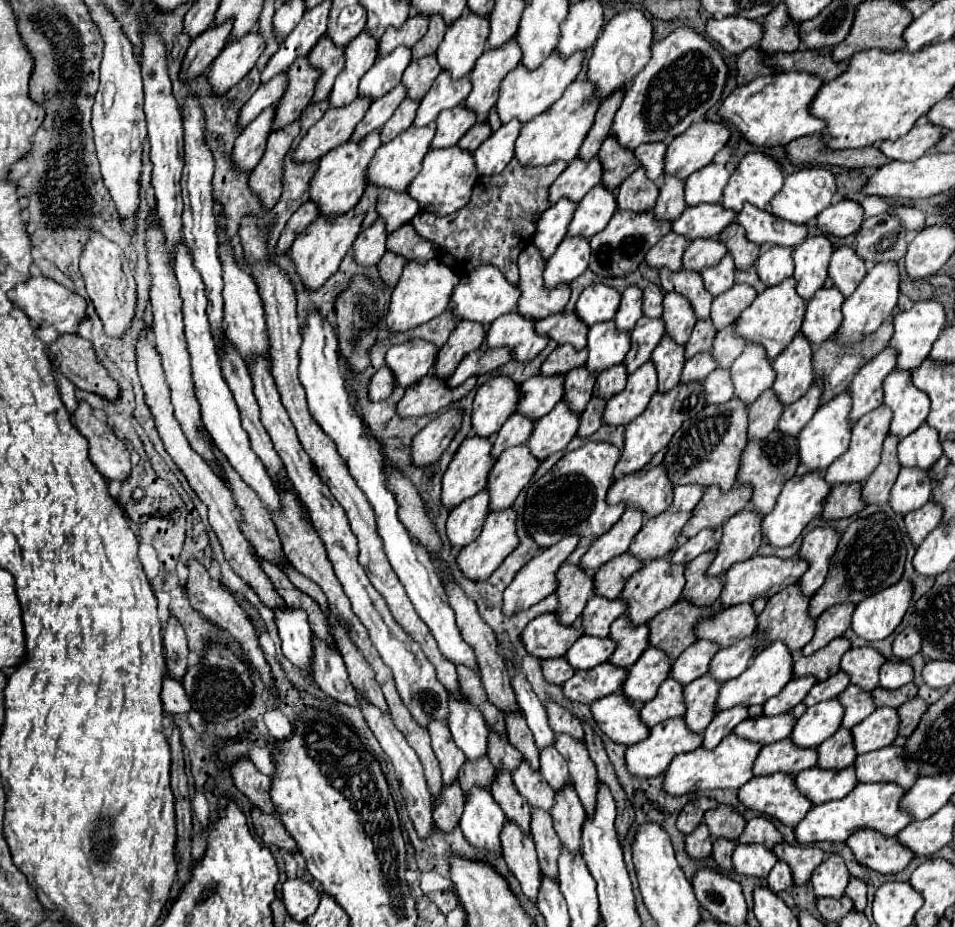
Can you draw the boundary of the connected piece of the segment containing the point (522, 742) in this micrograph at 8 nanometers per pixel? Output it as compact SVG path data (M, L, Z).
M507 715L507 737L509 743L523 753L523 759L531 765L531 771L539 771L539 751L531 739L531 731L523 715Z

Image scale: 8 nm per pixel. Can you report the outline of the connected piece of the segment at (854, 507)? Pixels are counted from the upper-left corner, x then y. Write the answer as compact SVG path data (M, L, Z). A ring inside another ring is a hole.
M861 485L859 487L833 487L829 497L823 503L821 517L825 521L833 521L833 519L847 519L847 517L857 515L863 509L859 495L861 495Z

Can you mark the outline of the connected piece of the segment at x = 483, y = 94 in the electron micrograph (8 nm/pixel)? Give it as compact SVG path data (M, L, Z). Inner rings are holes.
M515 39L497 49L487 49L469 73L473 85L465 107L475 113L477 123L485 121L495 105L495 95L499 95L499 83L505 75L519 65L519 45Z

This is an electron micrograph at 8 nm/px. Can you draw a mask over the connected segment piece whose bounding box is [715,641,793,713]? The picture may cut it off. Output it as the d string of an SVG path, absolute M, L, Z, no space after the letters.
M779 641L771 643L771 647L763 649L739 677L729 679L721 685L717 701L715 701L715 713L731 709L735 705L745 705L745 707L763 705L767 699L779 695L779 691L791 681L791 677L793 677L791 673L793 673L791 653L787 651L787 647L783 643L779 643Z

